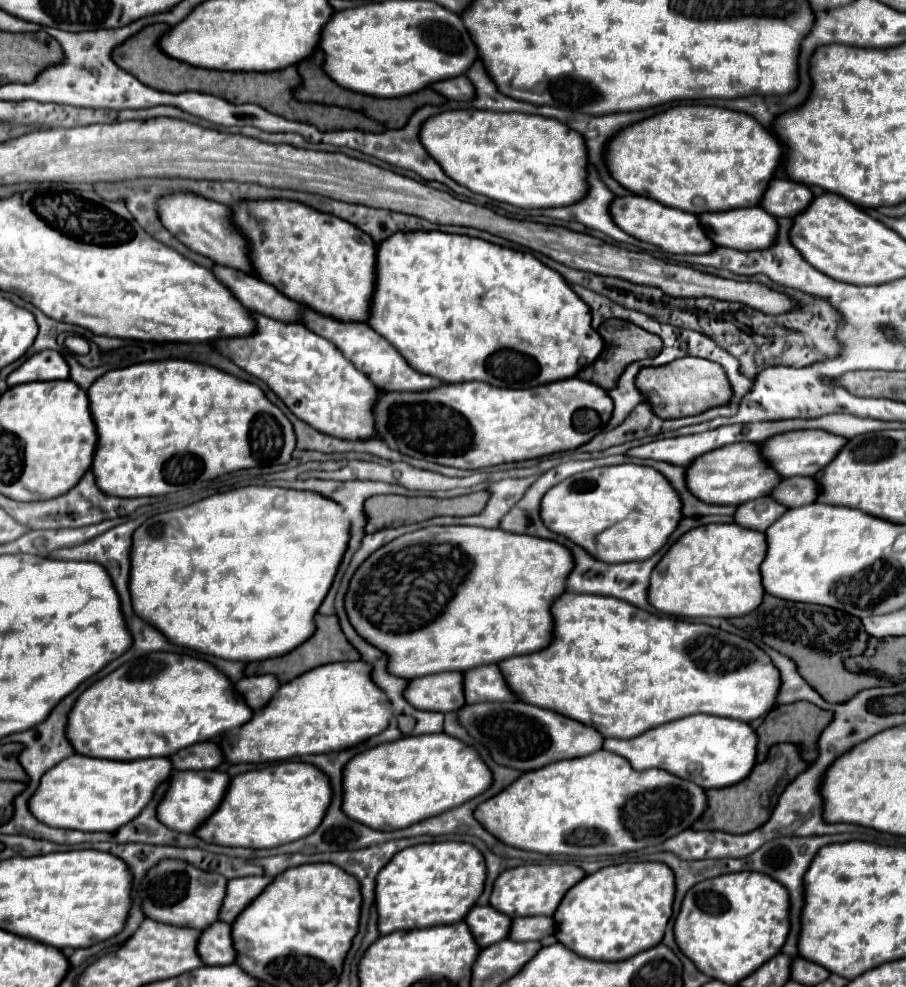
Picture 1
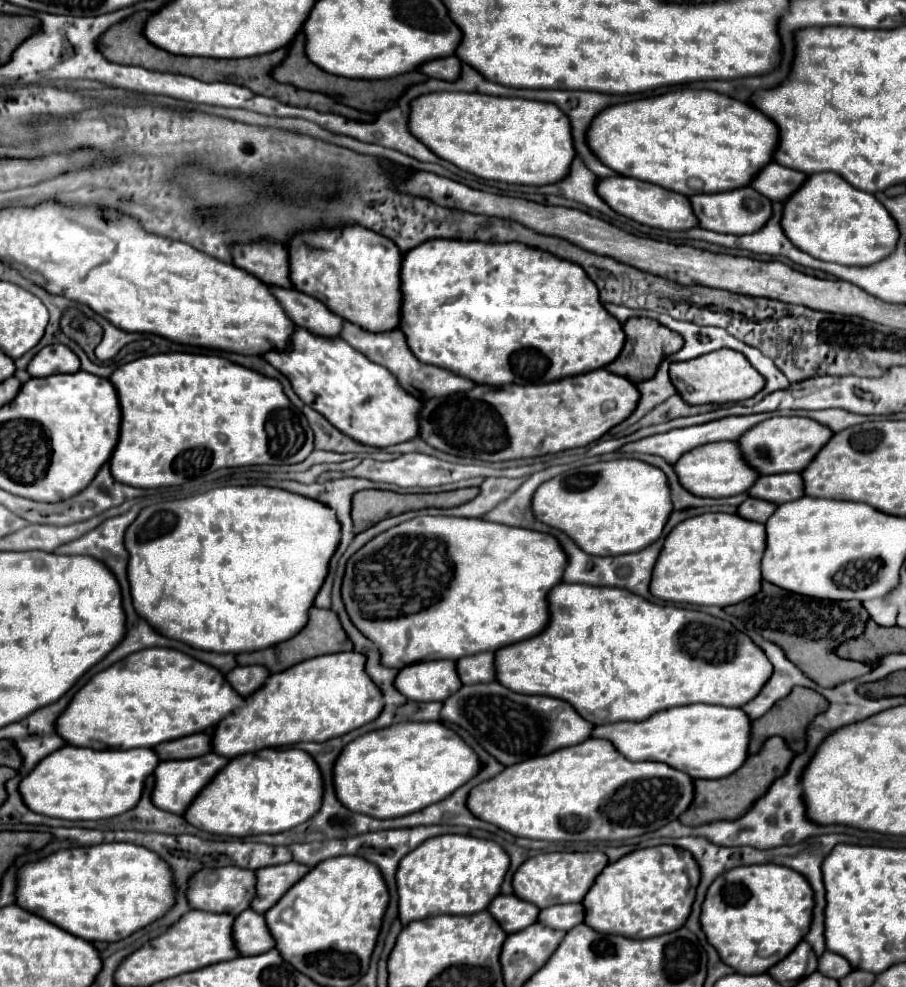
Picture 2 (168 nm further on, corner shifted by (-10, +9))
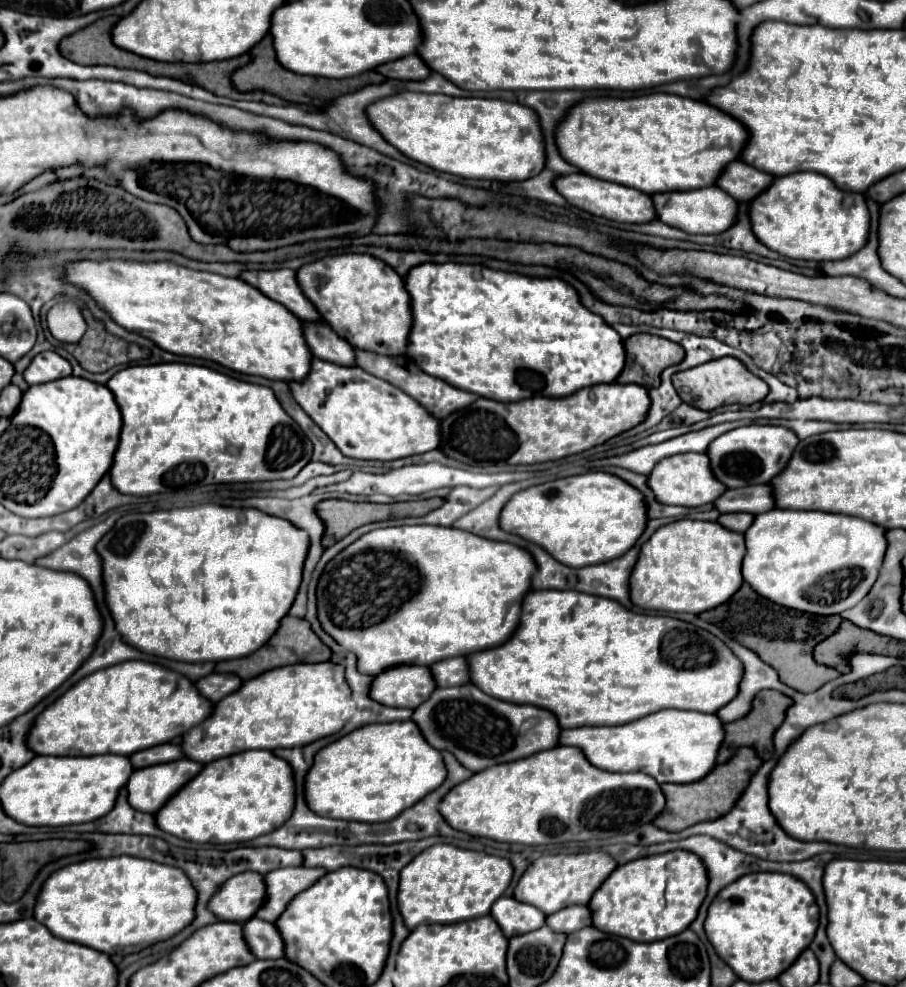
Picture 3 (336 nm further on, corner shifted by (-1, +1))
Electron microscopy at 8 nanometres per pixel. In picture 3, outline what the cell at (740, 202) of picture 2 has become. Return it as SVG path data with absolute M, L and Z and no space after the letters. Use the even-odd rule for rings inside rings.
M711 185L709 189L691 189L691 191L677 191L677 193L655 193L651 195L653 207L657 209L657 219L665 225L677 227L685 233L697 233L697 235L709 235L709 233L723 233L729 229L737 215L737 203L733 197L729 197L723 189L717 185Z

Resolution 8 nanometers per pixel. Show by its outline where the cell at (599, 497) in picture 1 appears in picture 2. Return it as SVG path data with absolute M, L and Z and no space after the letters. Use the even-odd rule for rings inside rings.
M616 459L562 473L534 493L538 521L570 535L586 553L634 553L652 545L672 513L670 487L658 467L638 459Z

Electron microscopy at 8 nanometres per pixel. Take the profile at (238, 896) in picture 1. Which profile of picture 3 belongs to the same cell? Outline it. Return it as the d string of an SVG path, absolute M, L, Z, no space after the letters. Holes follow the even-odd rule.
M289 867L289 869L277 869L273 873L267 873L265 875L267 899L265 905L257 911L257 917L275 923L285 911L287 903L295 895L311 887L325 873L327 869L313 869L313 867Z

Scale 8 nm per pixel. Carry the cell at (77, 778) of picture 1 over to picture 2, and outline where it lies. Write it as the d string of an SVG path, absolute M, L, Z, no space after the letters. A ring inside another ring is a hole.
M66 745L44 757L36 769L22 779L20 793L32 811L46 817L68 821L98 821L122 815L138 805L144 781L158 767L160 757L154 749L94 751Z

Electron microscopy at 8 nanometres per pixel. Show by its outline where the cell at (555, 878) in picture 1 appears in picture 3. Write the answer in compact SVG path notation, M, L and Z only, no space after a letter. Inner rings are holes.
M589 851L589 853L559 853L539 857L535 863L527 867L523 877L515 887L515 899L535 905L545 915L553 915L569 905L585 905L591 901L593 893L601 887L601 883L617 869L617 861L605 851Z

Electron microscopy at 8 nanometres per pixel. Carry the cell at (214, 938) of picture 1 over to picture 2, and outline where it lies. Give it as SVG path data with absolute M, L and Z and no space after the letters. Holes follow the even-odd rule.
M252 909L242 911L234 919L232 939L240 955L260 955L274 947L274 941L266 929L264 917Z

